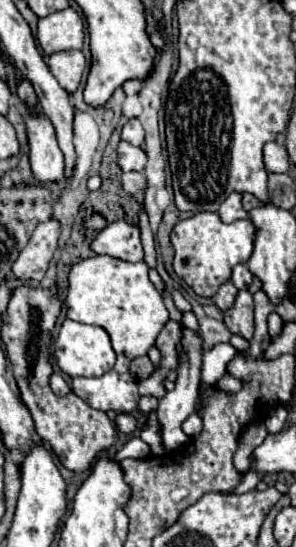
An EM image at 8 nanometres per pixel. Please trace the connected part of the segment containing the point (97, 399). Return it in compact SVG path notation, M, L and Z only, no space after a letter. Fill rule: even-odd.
M118 354L110 372L100 378L72 378L72 392L96 410L134 412L140 400L138 380L130 374L130 358Z

